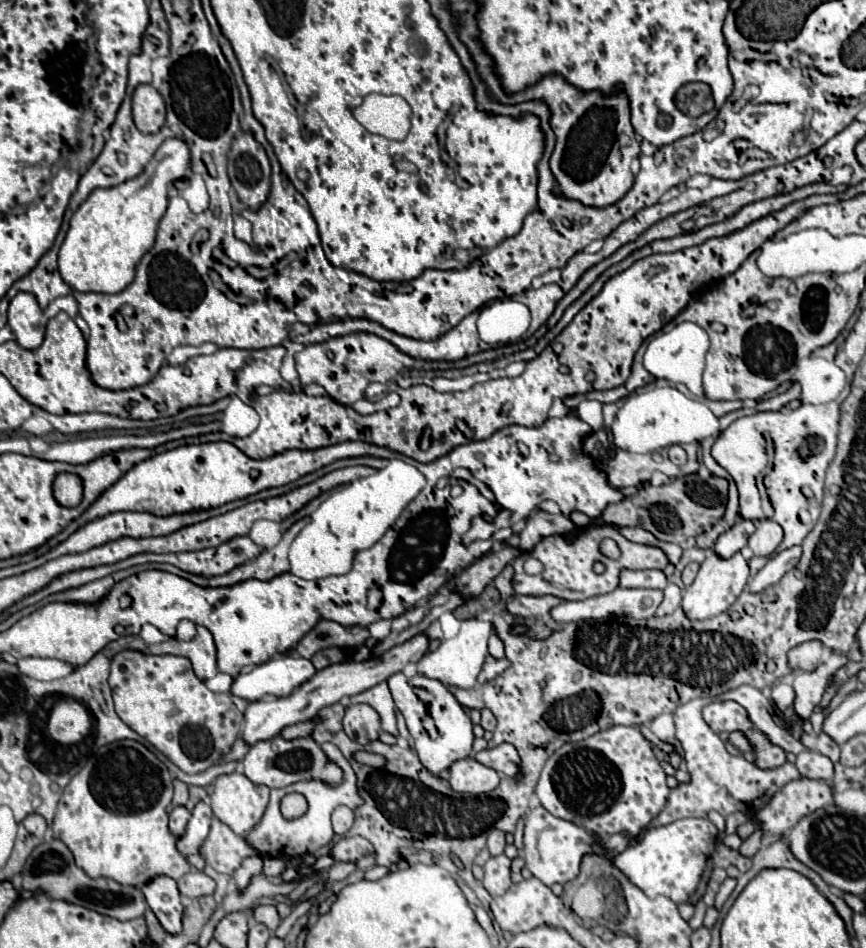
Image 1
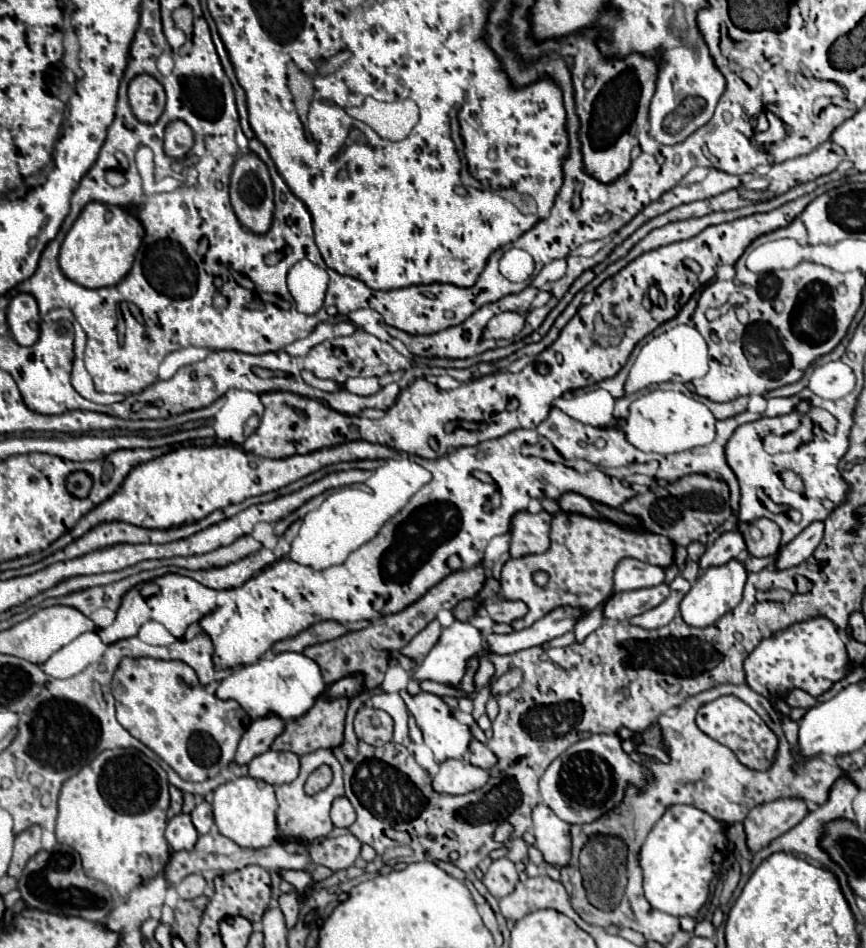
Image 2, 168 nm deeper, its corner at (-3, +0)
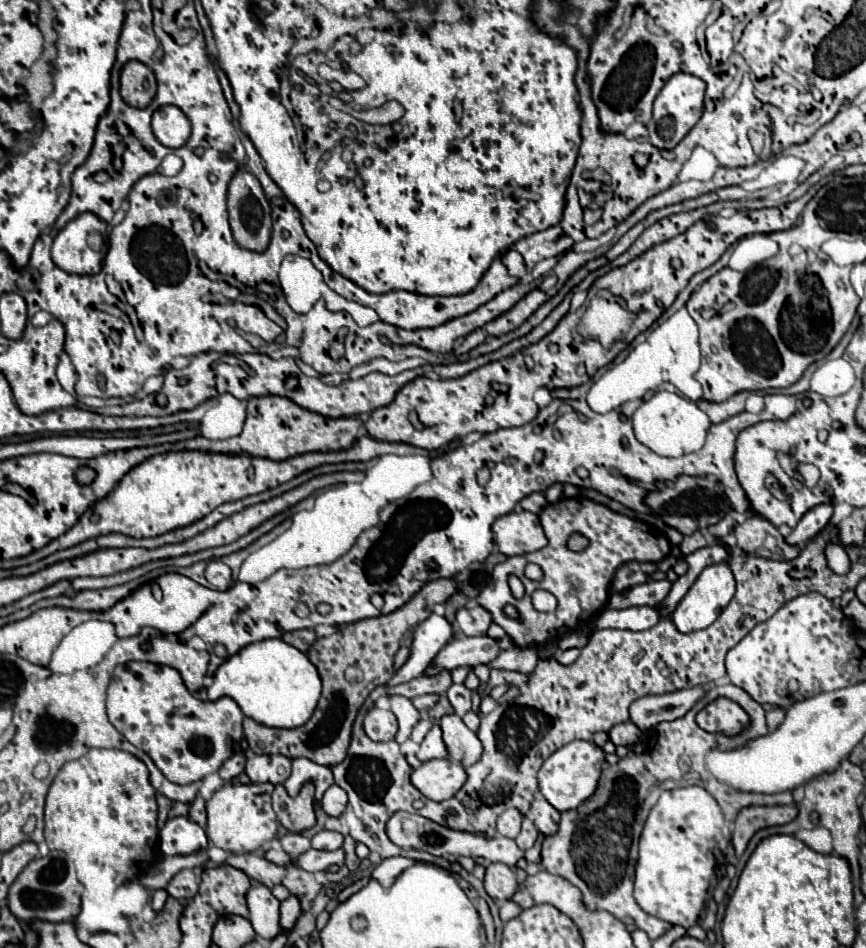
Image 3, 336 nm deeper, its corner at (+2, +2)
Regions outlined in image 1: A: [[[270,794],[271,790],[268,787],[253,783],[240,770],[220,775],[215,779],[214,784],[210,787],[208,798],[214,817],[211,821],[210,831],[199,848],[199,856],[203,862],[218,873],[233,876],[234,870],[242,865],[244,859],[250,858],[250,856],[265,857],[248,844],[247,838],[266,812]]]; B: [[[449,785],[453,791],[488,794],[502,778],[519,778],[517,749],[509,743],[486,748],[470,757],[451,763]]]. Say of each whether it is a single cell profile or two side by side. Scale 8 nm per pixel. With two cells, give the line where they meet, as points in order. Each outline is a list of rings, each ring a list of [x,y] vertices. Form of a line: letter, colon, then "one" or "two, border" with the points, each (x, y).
A: two, border (214, 817), (221, 820), (239, 837), (246, 840)
B: two, border (472, 755), (483, 764), (496, 770), (503, 777)

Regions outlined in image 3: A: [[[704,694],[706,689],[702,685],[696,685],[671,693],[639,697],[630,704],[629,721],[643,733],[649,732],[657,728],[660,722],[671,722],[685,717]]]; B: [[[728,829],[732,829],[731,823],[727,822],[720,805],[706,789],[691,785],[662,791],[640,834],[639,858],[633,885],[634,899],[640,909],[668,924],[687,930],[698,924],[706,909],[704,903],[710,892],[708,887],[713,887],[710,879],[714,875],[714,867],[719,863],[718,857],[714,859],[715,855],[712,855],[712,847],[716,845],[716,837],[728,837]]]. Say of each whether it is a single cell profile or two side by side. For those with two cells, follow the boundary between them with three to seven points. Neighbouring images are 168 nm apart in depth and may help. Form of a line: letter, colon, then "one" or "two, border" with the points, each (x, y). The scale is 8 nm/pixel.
A: one
B: one

